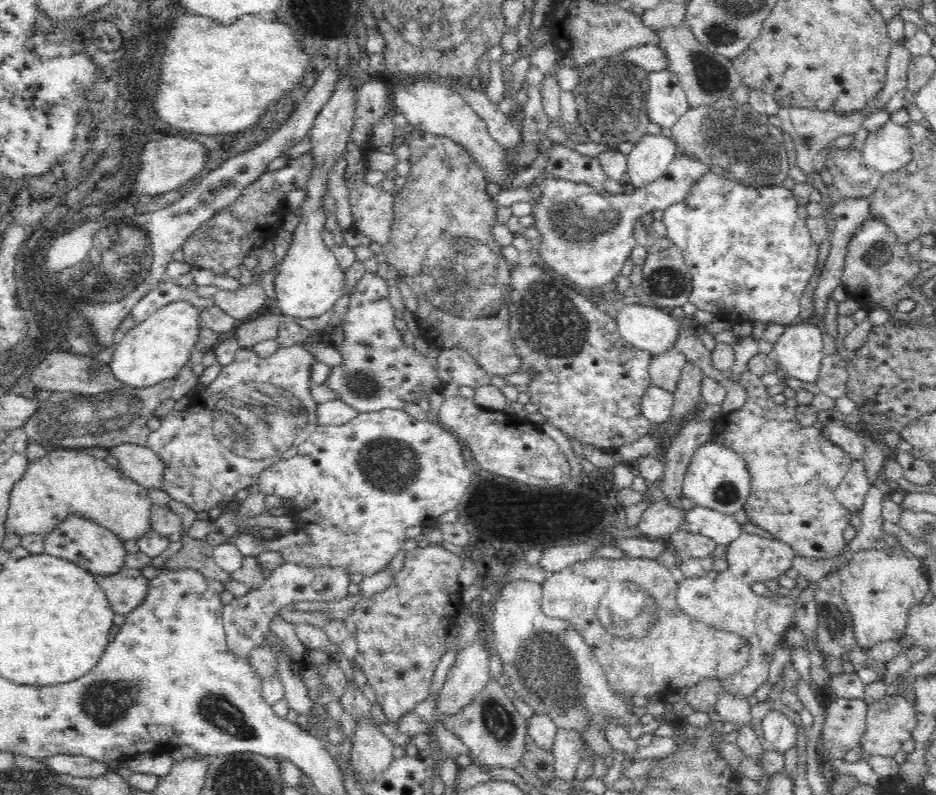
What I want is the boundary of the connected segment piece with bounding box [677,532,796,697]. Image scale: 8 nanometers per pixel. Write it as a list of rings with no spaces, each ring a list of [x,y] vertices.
[[[742,532],[738,539],[729,544],[726,570],[712,570],[706,576],[684,577],[678,584],[677,603],[687,616],[693,621],[700,620],[710,628],[734,632],[750,644],[748,665],[741,672],[720,679],[721,692],[748,697],[769,679],[769,669],[777,645],[786,640],[785,632],[794,627],[791,621],[796,618],[795,601],[757,596],[752,591],[752,584],[757,581],[766,583],[784,574],[791,567],[790,553],[790,546],[781,545],[775,537],[767,539],[758,534]]]

